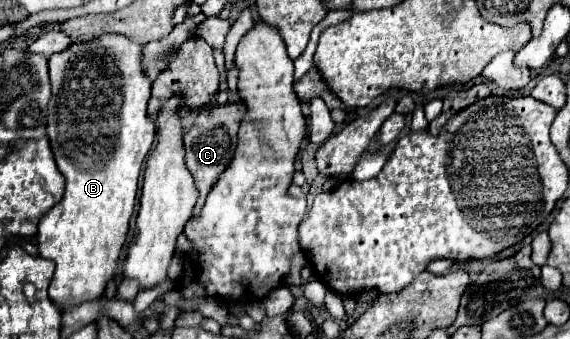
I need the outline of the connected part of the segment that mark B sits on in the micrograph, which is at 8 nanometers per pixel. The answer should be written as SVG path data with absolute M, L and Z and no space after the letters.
M105 34L105 36L95 36L89 40L77 40L73 42L69 48L65 48L63 52L51 54L49 58L49 78L51 78L51 100L49 100L49 116L47 116L47 138L51 142L51 150L57 162L59 172L65 176L65 194L63 200L59 204L55 204L41 220L39 220L39 232L37 232L37 242L39 242L39 254L43 258L49 258L55 262L55 276L49 284L49 298L57 304L57 308L67 308L73 304L79 304L83 300L95 300L103 294L105 284L109 278L115 276L115 268L117 268L117 258L121 254L121 248L125 244L127 238L127 230L129 230L129 218L133 214L133 206L135 206L135 196L137 196L137 184L139 184L139 174L141 174L141 166L145 156L149 154L153 140L155 140L155 122L149 120L147 116L147 102L151 96L151 82L147 80L145 72L143 72L143 44L135 44L135 40L129 40L129 36L117 36L117 34Z

